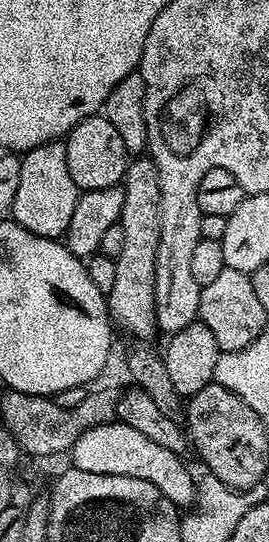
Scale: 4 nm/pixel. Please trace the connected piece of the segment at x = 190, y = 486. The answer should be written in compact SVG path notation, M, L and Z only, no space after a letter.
M121 421L96 425L84 433L80 433L80 441L72 445L68 452L68 459L71 459L73 470L83 471L84 473L104 473L105 475L115 475L116 477L140 477L140 481L148 481L156 485L156 489L168 501L172 501L175 507L186 509L193 504L196 498L196 479L190 476L190 471L185 467L183 456L172 453L172 449L163 449L156 445L149 437L144 437L144 433L139 433L137 429L132 429L132 425Z

